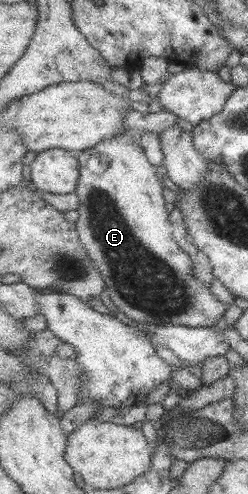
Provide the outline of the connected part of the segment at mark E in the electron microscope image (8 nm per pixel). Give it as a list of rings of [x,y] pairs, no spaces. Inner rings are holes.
[[[124,132],[109,137],[79,157],[81,175],[77,187],[79,196],[78,234],[87,254],[93,258],[97,268],[105,278],[105,289],[111,302],[121,316],[129,322],[151,323],[152,325],[186,325],[187,327],[207,327],[222,325],[227,311],[223,302],[212,293],[203,280],[193,276],[193,260],[173,238],[173,222],[169,221],[169,211],[163,183],[157,177],[156,166],[144,153],[140,143]]]

